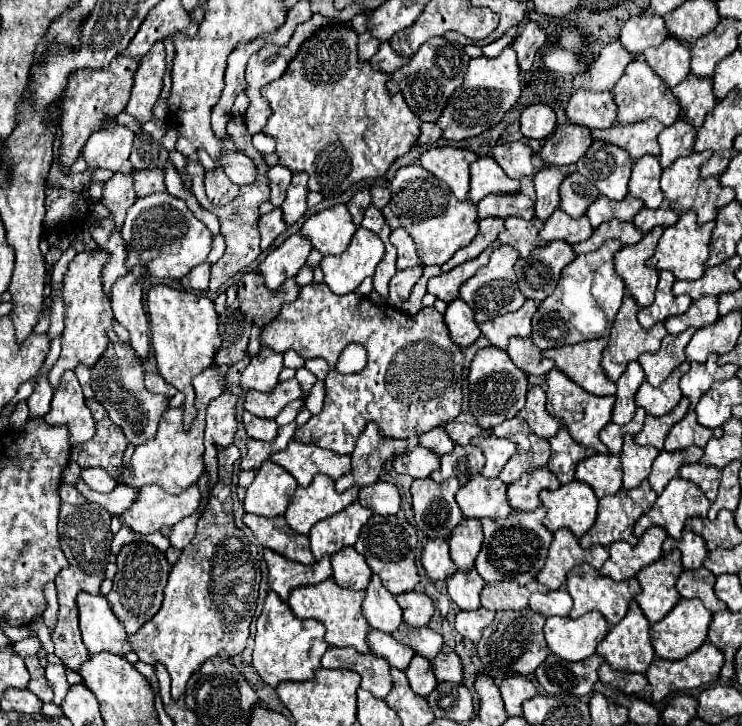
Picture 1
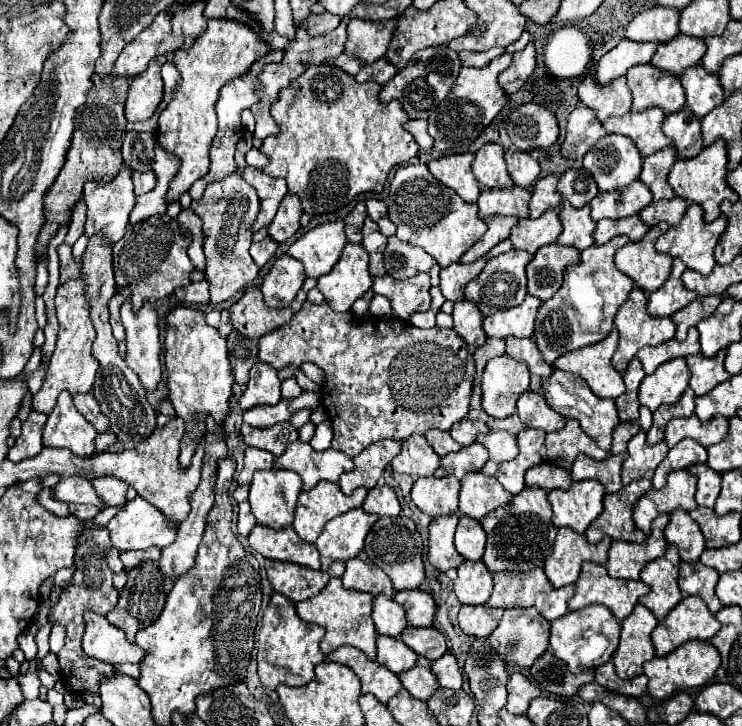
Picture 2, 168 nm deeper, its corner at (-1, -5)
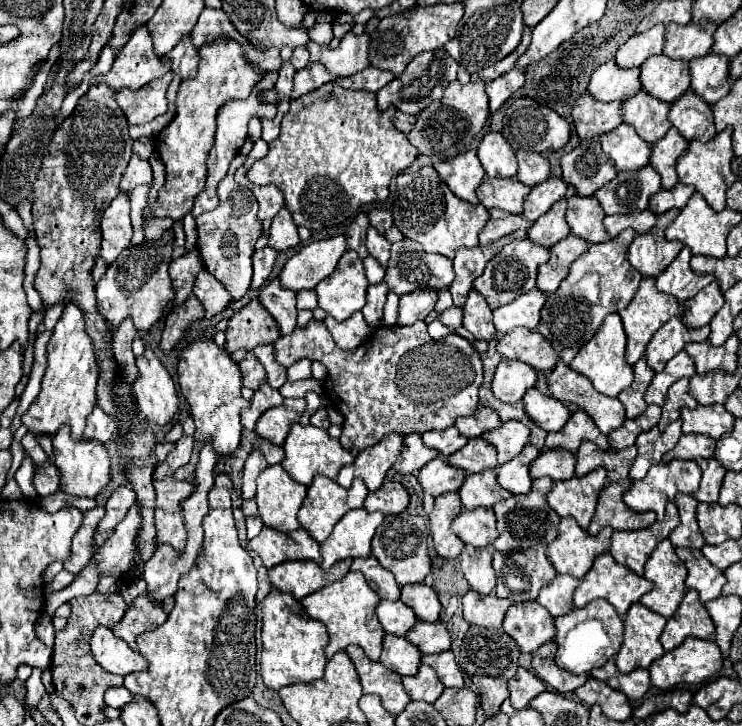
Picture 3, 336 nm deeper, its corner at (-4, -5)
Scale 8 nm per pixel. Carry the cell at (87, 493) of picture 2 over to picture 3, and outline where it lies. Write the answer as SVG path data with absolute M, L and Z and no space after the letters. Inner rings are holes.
M45 463L43 467L35 469L33 485L41 497L59 493L61 491L61 471L57 471L55 463Z

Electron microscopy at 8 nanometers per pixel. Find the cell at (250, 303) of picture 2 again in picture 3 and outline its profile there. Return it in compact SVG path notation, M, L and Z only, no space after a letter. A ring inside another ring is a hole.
M253 299L245 307L241 307L241 311L237 311L227 323L227 351L251 351L259 345L271 345L273 341L277 341L277 337L281 337L281 331L271 317L273 315L269 315L259 299Z

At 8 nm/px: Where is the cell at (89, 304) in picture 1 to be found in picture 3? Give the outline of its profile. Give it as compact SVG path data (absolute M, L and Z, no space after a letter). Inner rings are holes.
M67 303L61 319L57 321L51 341L47 343L47 371L41 381L41 393L33 405L23 415L23 423L29 433L55 433L63 423L71 427L75 439L81 439L85 429L85 419L97 405L97 387L99 363L93 347L93 339L85 331L83 311L75 303Z

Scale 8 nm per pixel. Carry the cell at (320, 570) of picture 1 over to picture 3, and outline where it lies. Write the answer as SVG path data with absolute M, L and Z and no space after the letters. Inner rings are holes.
M285 561L269 569L271 585L291 593L297 601L335 581L331 571L323 571L315 561Z

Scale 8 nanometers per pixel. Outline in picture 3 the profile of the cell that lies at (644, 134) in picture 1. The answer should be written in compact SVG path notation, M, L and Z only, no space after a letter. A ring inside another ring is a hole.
M639 91L633 99L623 103L623 123L633 125L637 135L653 145L671 129L671 123L667 119L669 107L669 103L655 99L645 91Z

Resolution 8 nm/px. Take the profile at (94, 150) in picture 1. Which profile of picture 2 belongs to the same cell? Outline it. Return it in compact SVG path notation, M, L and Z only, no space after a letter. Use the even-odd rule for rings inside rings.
M122 165L122 171L114 177L110 183L86 183L84 187L84 201L86 201L86 225L84 231L88 237L94 233L102 233L104 241L114 245L118 239L122 239L124 229L128 225L128 215L134 209L134 187L130 179L130 167Z

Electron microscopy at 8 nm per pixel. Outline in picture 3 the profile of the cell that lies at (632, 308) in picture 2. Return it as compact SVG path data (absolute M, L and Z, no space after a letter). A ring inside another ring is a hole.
M643 277L633 301L619 311L621 315L621 321L623 321L623 327L625 327L625 333L627 333L627 349L625 349L625 361L629 365L635 365L639 357L643 357L643 351L647 347L647 343L651 341L651 337L655 335L655 331L667 323L671 317L677 317L681 315L681 305L677 303L677 299L657 291L655 287L655 279L653 277Z

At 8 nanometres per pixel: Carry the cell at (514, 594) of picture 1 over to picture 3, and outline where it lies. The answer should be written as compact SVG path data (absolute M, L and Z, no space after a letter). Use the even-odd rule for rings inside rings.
M537 545L537 547L527 549L527 551L515 551L515 553L509 553L509 555L495 551L493 553L493 569L497 571L497 597L499 599L511 597L513 601L533 601L533 599L537 599L541 587L549 585L551 579L557 575L555 569L553 569L553 565L549 563L549 559L545 555L545 545Z

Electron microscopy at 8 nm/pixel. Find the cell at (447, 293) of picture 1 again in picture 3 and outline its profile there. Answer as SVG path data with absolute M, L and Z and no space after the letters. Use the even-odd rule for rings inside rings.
M517 230L499 241L495 241L493 245L487 245L487 247L473 247L473 249L467 249L467 247L461 247L453 259L453 269L455 269L455 281L451 283L449 291L453 295L453 305L457 307L463 307L465 305L465 299L467 299L467 293L471 291L471 283L483 273L487 261L491 261L501 249L503 245L511 243L513 239L521 240L527 238L526 230Z

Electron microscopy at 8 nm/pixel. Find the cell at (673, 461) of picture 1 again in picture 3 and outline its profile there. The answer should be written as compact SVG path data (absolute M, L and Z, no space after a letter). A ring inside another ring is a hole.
M683 435L679 443L663 455L663 461L669 463L673 459L709 459L713 457L715 451L715 441L709 439L707 435Z

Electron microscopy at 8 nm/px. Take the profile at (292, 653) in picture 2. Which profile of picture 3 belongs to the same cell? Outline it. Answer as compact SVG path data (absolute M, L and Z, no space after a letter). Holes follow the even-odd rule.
M271 589L263 601L263 649L261 649L261 677L269 689L281 689L285 685L309 683L323 677L327 657L323 647L329 643L327 627L311 619L303 605L289 593Z

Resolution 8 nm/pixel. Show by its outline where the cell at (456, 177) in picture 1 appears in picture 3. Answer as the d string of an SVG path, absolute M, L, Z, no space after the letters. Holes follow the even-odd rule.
M465 151L449 161L439 161L433 163L435 171L439 173L439 177L447 183L447 187L463 201L469 203L479 203L475 189L479 187L485 171L477 159L477 151Z

